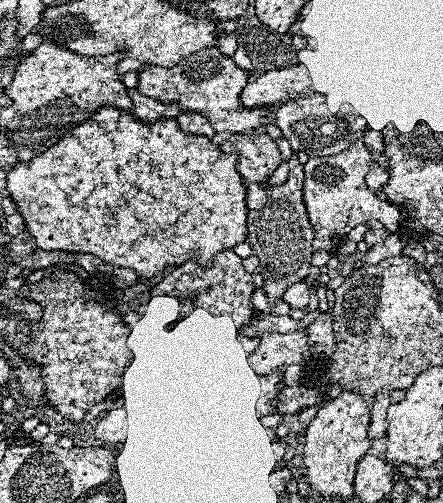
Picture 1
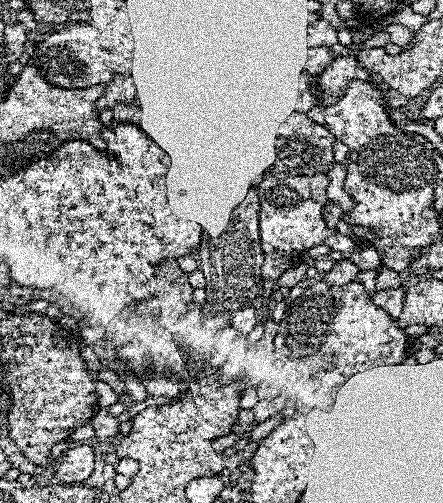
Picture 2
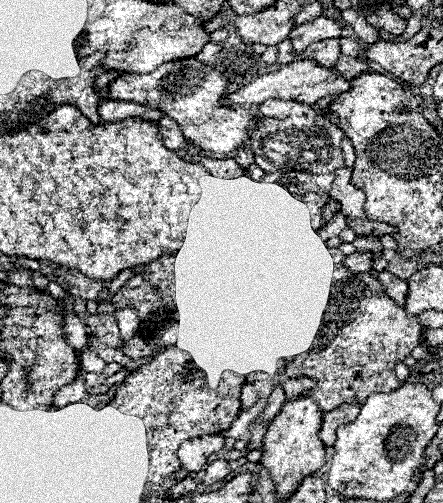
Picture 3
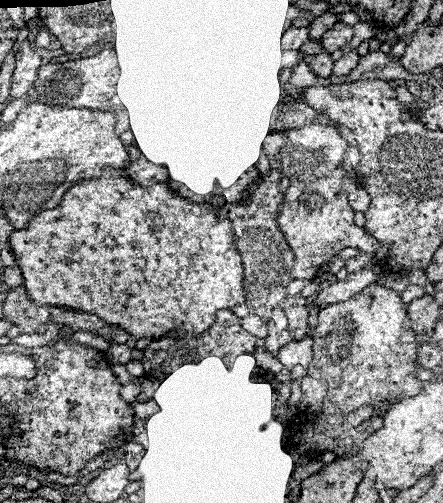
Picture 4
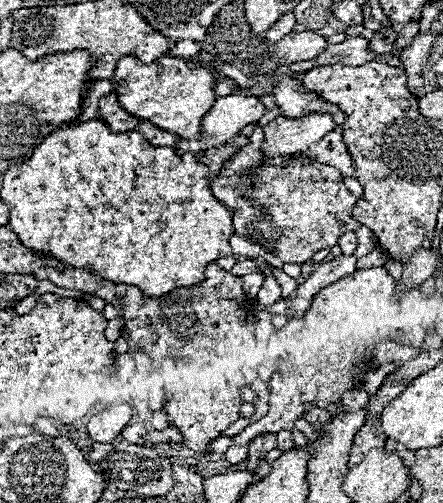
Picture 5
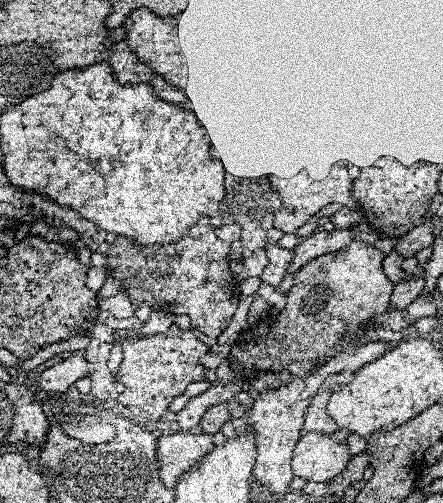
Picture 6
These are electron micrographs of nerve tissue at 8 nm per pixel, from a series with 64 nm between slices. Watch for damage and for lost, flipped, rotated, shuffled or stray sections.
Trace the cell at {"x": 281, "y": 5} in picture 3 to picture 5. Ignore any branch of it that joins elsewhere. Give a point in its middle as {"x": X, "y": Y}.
{"x": 265, "y": 2}

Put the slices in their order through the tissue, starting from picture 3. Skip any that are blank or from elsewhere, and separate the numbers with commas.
3, 2, 1, 4, 6, 5

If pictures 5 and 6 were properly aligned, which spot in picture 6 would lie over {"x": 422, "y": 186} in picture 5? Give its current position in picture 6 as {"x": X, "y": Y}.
{"x": 418, "y": 168}

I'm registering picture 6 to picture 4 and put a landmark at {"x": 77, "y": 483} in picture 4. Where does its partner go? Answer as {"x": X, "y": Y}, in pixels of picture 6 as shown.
{"x": 31, "y": 368}

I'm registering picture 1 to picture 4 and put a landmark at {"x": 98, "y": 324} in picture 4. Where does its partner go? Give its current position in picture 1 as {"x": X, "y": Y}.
{"x": 103, "y": 268}

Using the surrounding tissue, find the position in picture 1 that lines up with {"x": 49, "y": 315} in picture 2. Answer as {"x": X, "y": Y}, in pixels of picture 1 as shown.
{"x": 78, "y": 276}

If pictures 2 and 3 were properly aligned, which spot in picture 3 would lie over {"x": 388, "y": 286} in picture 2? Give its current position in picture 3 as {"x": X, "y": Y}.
{"x": 397, "y": 277}

